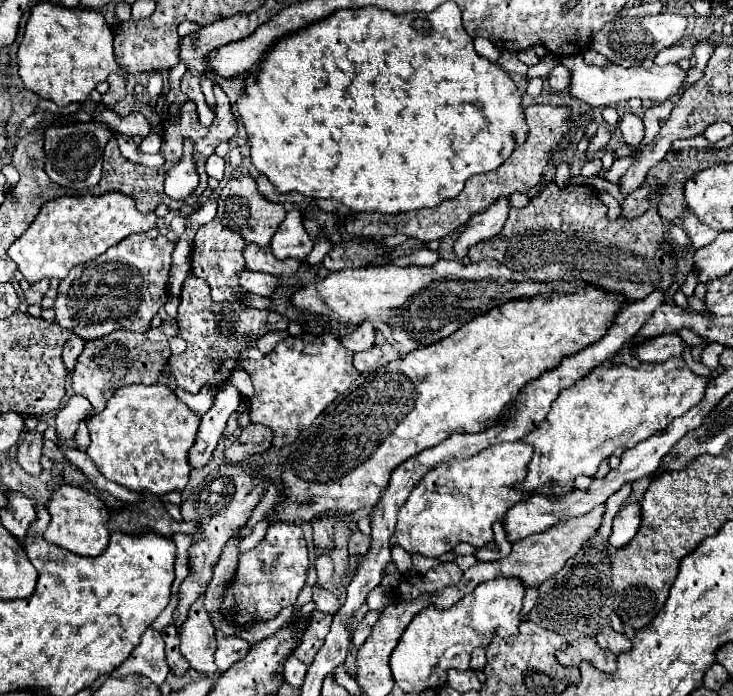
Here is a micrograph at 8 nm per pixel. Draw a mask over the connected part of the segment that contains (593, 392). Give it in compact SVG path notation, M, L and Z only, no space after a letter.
M672 357L672 361L664 363L642 363L640 367L600 365L588 377L576 381L576 385L572 385L570 389L564 389L564 393L560 393L560 397L552 403L546 421L522 439L534 447L534 457L528 463L528 473L520 483L520 489L538 495L564 495L572 491L572 483L578 475L594 477L602 461L612 455L620 457L624 451L632 449L632 445L660 433L676 417L698 405L704 399L708 381L710 377L692 373L684 363L684 357Z

